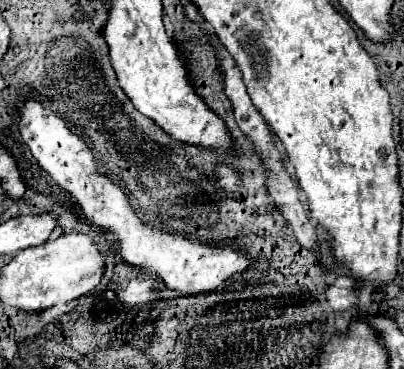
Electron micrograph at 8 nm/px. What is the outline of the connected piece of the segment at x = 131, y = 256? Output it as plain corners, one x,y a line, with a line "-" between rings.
34,99
24,102
20,107
18,128
22,140
28,144
38,164
56,180
60,188
64,188
74,198
86,222
92,228
110,232
116,238
116,250
124,262
147,266
180,294
212,292
220,288
232,274
242,272
248,266
248,258
230,246
210,248
176,234
154,230
152,226
140,222
138,216
132,212
128,198
124,196
124,190
114,182
102,178
102,174
96,170
92,150
82,142
78,134
74,134
68,128
68,124
62,118
46,110
41,102

